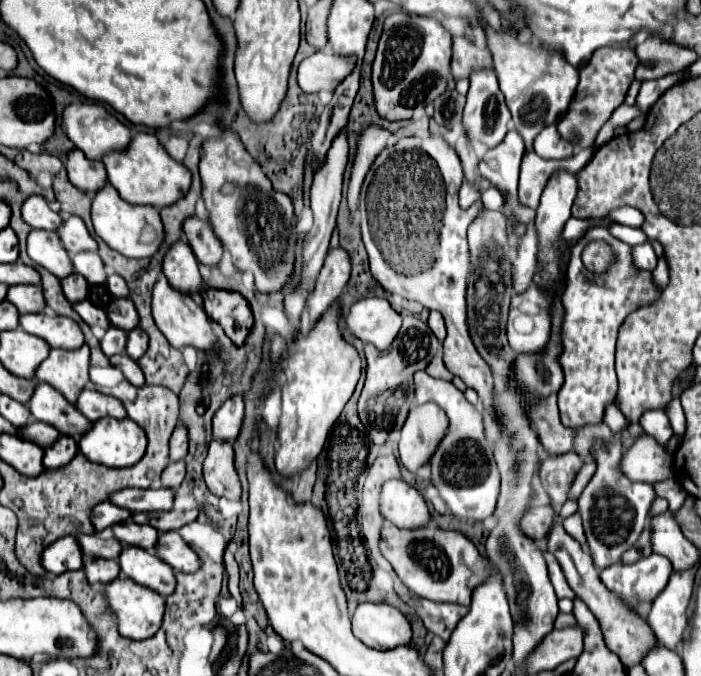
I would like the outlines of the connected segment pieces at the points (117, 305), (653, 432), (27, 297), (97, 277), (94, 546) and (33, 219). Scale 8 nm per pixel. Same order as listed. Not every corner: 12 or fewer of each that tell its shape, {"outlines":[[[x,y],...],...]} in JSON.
{"outlines":[[[114,298],[106,310],[112,326],[132,330],[138,312],[130,298]],[[648,410],[640,426],[662,448],[672,438],[666,410]],[[10,286],[8,302],[20,314],[42,312],[42,286]],[[78,252],[74,272],[90,284],[106,280],[104,264],[96,252]],[[80,534],[84,556],[118,558],[122,544],[96,534]],[[42,196],[22,204],[22,220],[32,228],[58,230],[62,218]]]}

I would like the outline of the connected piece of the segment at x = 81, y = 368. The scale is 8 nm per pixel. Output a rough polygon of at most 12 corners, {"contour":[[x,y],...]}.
{"contour":[[50,350],[34,376],[74,404],[90,350]]}

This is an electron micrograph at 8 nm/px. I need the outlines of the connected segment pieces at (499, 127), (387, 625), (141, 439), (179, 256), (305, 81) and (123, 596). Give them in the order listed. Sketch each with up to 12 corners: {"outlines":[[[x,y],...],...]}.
{"outlines":[[[492,68],[470,74],[464,128],[472,142],[494,148],[510,112]],[[358,604],[352,632],[376,650],[408,644],[408,620],[388,604]],[[100,418],[78,440],[90,462],[124,468],[144,456],[144,430]],[[184,240],[170,246],[162,272],[176,290],[202,288],[198,260]],[[314,52],[298,66],[306,94],[334,90],[354,68],[352,58]],[[126,576],[106,584],[120,636],[146,640],[162,624],[164,596]]]}

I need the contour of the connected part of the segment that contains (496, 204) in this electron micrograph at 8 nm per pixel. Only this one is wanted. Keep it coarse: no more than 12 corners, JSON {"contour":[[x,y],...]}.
{"contour":[[496,188],[482,194],[486,210],[500,210],[502,196]]}

